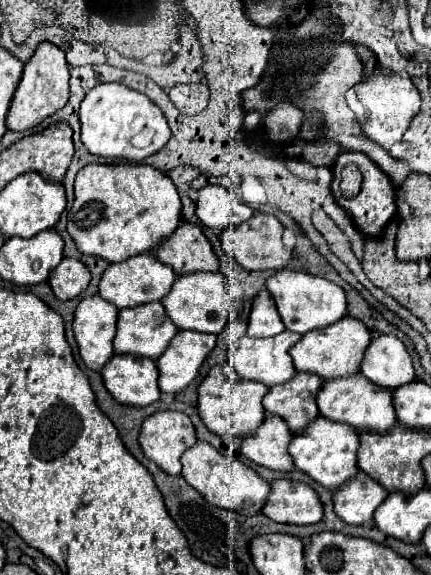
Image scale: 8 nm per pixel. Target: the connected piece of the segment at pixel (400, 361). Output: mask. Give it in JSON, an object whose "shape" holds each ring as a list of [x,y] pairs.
{"shape":[[[391,334],[373,338],[371,348],[367,348],[361,374],[373,384],[391,390],[415,380],[411,354],[407,352],[403,340]]]}

